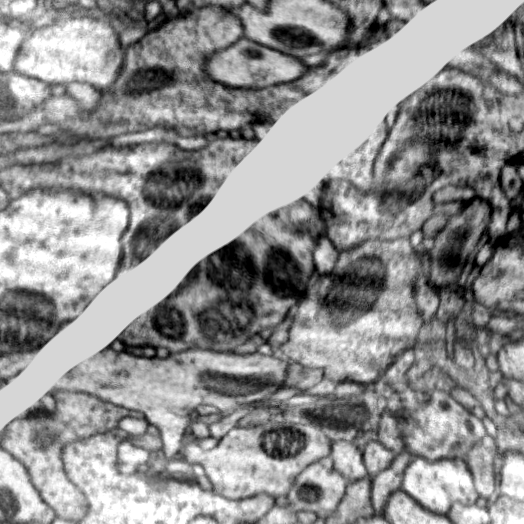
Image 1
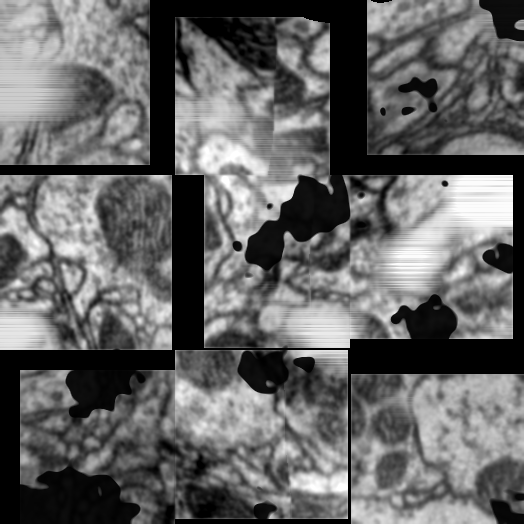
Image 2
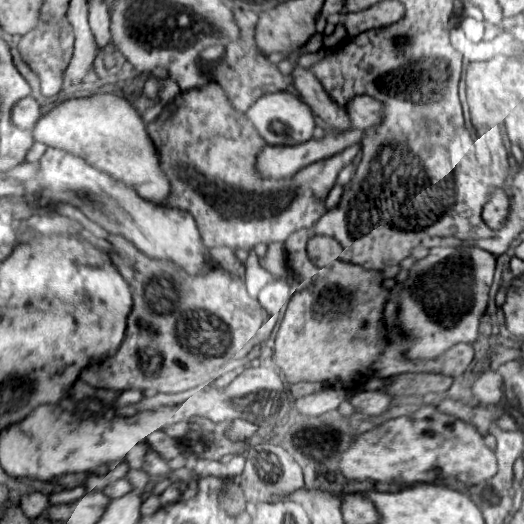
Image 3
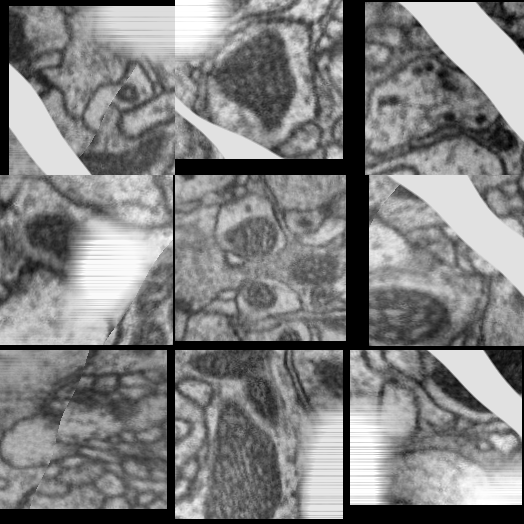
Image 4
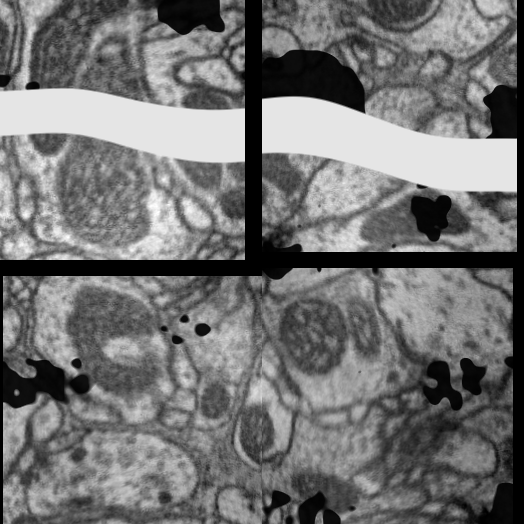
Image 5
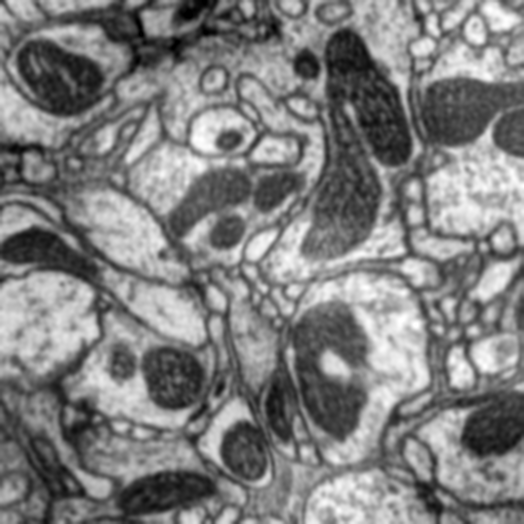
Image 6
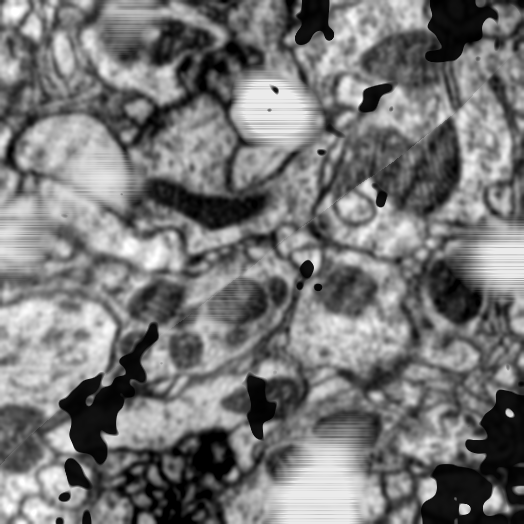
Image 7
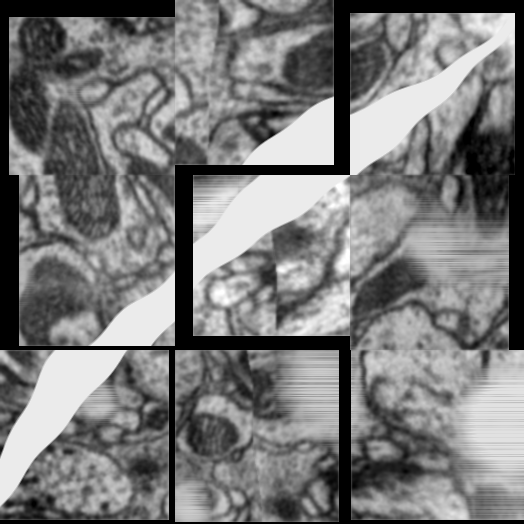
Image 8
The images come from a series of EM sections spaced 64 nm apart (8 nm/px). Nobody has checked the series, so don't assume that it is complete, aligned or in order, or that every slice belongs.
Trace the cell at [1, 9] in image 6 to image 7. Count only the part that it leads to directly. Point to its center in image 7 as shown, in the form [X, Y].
[64, 57]

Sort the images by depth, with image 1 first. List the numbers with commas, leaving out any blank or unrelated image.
1, 2, 7, 3, 4, 8, 5, 6

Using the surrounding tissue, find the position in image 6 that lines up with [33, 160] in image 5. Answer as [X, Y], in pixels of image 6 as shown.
[410, 168]

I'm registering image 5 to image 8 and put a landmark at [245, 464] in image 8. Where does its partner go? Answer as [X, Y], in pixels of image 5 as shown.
[283, 478]

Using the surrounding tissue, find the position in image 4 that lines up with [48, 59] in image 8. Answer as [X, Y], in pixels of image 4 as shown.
[223, 354]

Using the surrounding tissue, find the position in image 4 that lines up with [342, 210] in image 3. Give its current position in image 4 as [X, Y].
[198, 494]

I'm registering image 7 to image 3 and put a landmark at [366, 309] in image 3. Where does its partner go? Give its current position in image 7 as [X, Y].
[380, 296]

